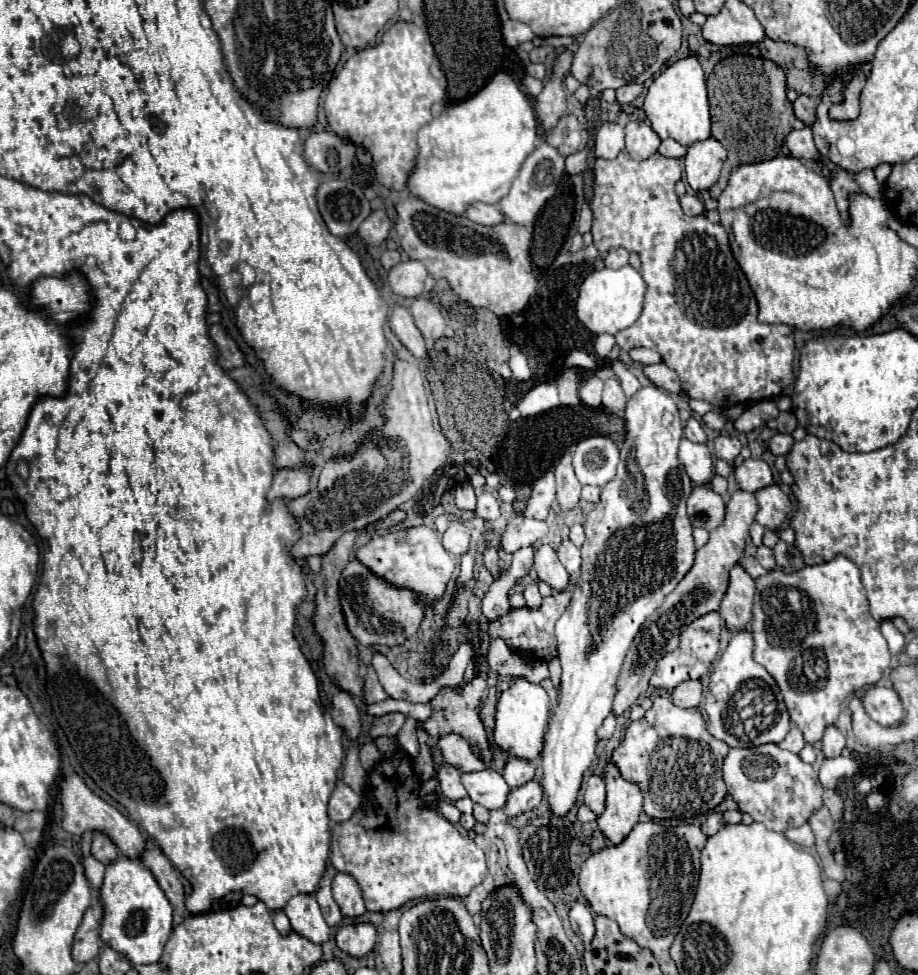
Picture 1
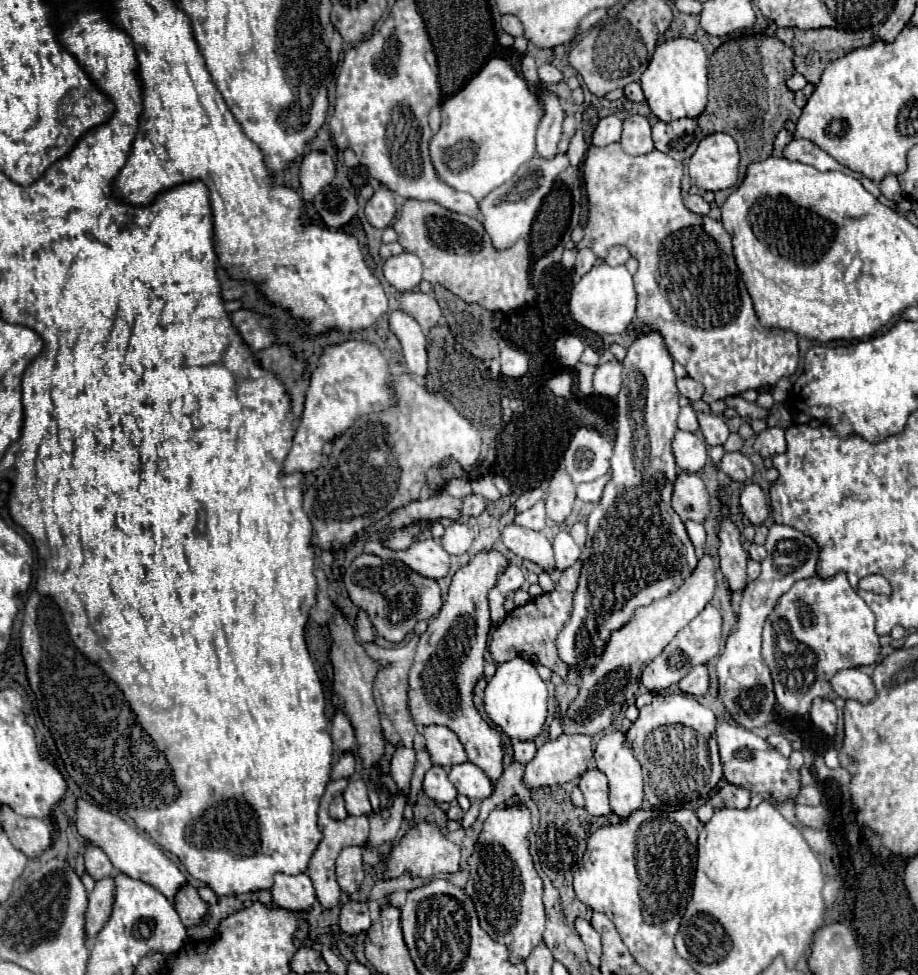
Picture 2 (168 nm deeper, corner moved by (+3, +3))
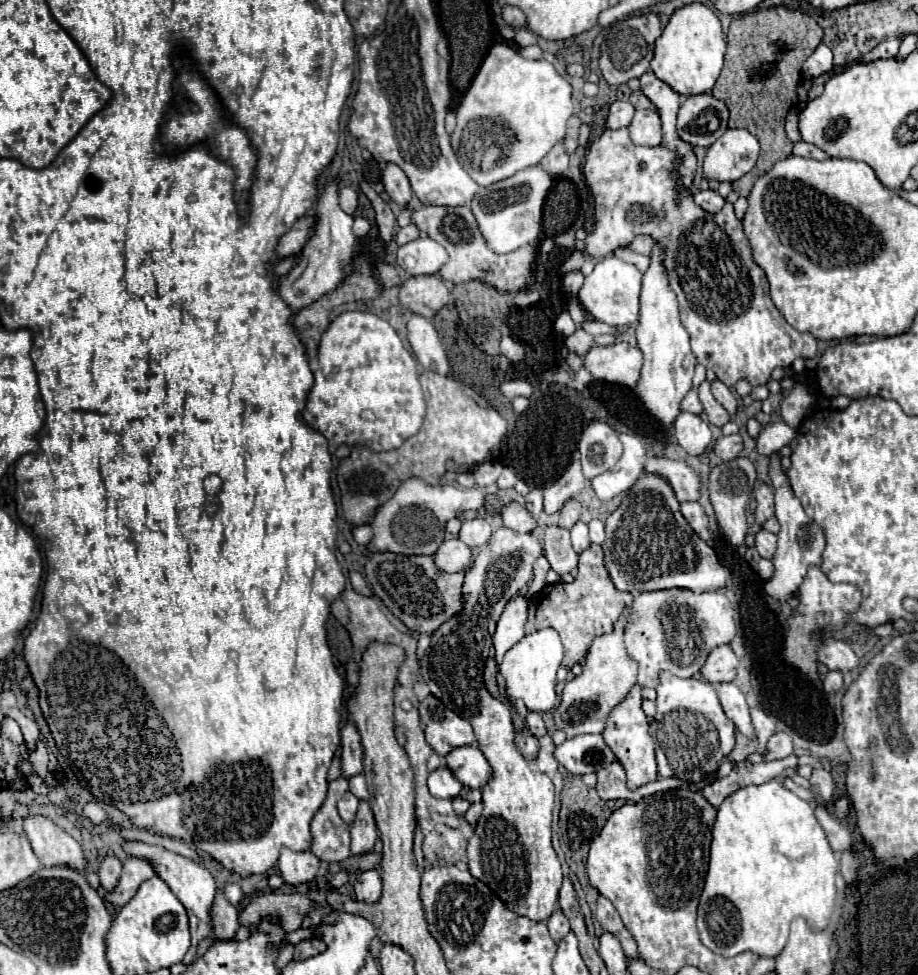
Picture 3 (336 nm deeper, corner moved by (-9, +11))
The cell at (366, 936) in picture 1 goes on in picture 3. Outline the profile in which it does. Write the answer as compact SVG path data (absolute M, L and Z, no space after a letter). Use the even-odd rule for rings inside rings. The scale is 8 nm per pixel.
M378 868L362 870L356 876L354 890L356 890L356 898L358 900L362 900L362 902L376 902L380 898L380 892L382 892L382 880L380 880Z

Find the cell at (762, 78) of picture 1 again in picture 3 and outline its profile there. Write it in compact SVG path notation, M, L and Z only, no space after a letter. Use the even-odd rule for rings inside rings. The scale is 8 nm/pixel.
M772 6L748 12L732 20L728 28L728 48L724 56L724 68L712 88L714 96L720 96L732 112L730 128L744 128L756 136L760 142L760 156L756 162L758 174L742 176L732 184L740 196L748 196L754 182L766 174L776 162L792 154L792 142L784 132L784 118L792 106L798 104L796 88L802 80L802 64L822 42L824 30L814 18L800 10L790 10L786 6ZM784 50L784 54L780 54ZM774 62L772 76L756 80L754 74L760 66Z

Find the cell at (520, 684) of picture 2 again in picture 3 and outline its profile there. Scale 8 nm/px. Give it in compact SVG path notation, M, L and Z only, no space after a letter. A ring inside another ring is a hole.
M542 628L532 634L526 634L520 642L516 642L506 654L502 664L498 666L504 682L506 682L506 696L510 700L522 698L528 710L546 712L556 708L556 670L562 662L562 642L554 628Z

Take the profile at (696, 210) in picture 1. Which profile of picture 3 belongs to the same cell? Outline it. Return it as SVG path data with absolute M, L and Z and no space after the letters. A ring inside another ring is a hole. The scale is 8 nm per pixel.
M700 190L700 192L696 192L696 194L694 194L694 202L696 202L702 210L706 210L706 212L710 212L710 214L720 212L722 206L724 206L724 198L722 198L718 192L714 192L714 190Z

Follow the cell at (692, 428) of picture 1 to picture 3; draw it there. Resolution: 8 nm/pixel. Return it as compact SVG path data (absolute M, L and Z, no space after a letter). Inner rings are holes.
M690 390L690 392L684 396L684 400L682 400L680 408L682 408L684 412L702 414L702 404L700 404L700 400L698 400L698 396L696 396L696 392L694 392L694 390Z

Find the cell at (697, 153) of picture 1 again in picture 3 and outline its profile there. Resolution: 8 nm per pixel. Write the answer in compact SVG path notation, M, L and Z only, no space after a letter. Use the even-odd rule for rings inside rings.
M730 128L708 148L704 176L708 180L734 182L754 168L758 150L758 140L748 130Z

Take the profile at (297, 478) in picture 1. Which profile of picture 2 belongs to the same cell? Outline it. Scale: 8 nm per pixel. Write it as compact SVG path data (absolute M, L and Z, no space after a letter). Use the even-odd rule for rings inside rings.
M350 340L340 346L330 346L326 354L318 360L316 370L312 372L302 420L296 428L292 448L284 460L282 474L314 472L322 460L324 442L340 436L340 432L350 428L358 416L368 412L380 412L392 406L394 396L388 388L388 380L390 374L386 368L386 360L374 344Z

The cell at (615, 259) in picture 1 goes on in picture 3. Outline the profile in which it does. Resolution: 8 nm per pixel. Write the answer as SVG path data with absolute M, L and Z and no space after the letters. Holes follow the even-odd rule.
M636 236L636 238L632 240L632 244L630 244L630 248L632 248L634 252L646 254L646 256L650 254L652 246L654 246L654 238L652 238L652 236Z

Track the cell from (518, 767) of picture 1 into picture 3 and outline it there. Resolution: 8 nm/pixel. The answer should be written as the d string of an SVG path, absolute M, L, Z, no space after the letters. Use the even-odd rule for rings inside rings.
M528 712L526 714L526 726L530 728L530 732L540 738L546 734L546 728L544 728L544 720L542 720L542 714L540 712Z

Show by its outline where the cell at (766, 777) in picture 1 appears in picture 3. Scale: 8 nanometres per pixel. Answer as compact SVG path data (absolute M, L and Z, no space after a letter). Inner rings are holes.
M722 682L722 684L718 684L718 698L720 698L720 704L722 704L726 716L736 724L736 728L744 736L754 738L756 734L750 724L750 712L748 712L744 694L732 682Z

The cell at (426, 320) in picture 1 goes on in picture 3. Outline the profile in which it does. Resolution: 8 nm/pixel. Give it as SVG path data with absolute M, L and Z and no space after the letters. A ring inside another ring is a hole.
M438 274L412 276L400 286L400 304L412 314L434 318L434 314L452 302L452 294Z

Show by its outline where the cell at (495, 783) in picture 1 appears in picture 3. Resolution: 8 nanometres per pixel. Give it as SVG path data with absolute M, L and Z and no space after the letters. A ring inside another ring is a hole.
M476 746L454 748L446 756L446 768L460 784L470 788L482 788L490 778L490 764Z

